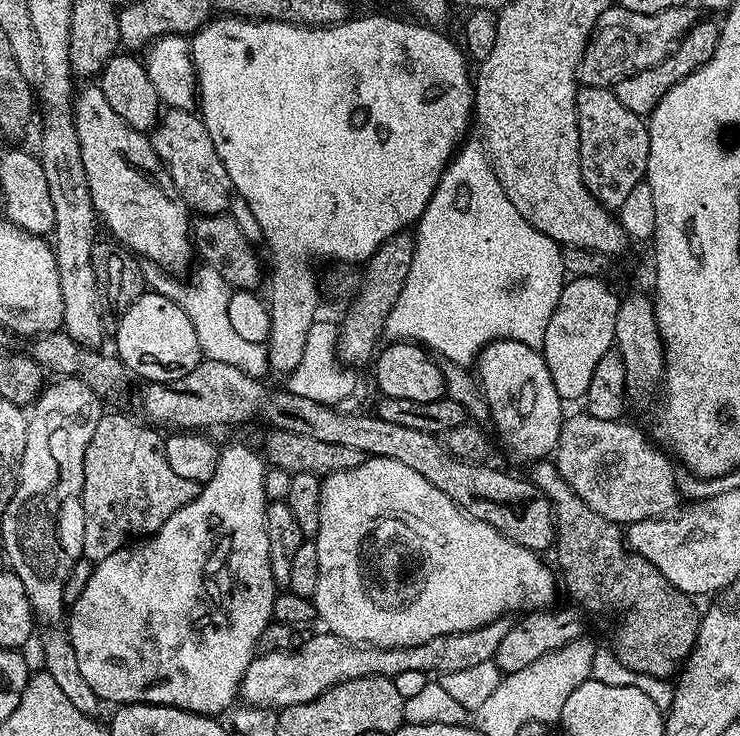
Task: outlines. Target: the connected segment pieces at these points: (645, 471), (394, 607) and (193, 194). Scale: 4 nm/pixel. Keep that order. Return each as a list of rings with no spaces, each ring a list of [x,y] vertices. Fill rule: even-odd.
[[[580,410],[569,420],[567,417],[560,425],[554,463],[564,481],[576,491],[578,498],[582,498],[582,502],[586,502],[590,510],[602,514],[602,518],[627,526],[646,518],[667,516],[677,507],[676,476],[672,473],[673,461],[667,455],[664,457],[660,453],[663,451],[645,433],[644,436],[634,425],[623,424],[620,418],[603,420],[591,416],[587,410]]]
[[[370,456],[358,466],[350,470],[338,470],[323,477],[320,482],[320,509],[318,510],[318,530],[314,537],[318,550],[318,586],[314,603],[319,623],[324,623],[329,633],[340,636],[343,640],[351,640],[353,644],[371,644],[374,648],[405,648],[418,646],[422,642],[430,642],[430,638],[449,636],[459,632],[473,632],[493,621],[507,617],[507,612],[519,613],[521,610],[544,610],[553,603],[556,596],[558,580],[550,569],[544,565],[544,556],[532,548],[522,546],[510,538],[506,538],[494,526],[474,518],[464,509],[458,507],[445,492],[438,490],[434,482],[430,482],[418,470],[410,470],[398,462],[398,458]]]
[[[168,108],[161,115],[156,127],[151,129],[150,139],[154,151],[160,156],[174,186],[190,209],[210,216],[219,216],[229,211],[234,195],[230,174],[226,174],[226,166],[218,156],[214,142],[210,140],[203,119],[195,111],[187,108]]]

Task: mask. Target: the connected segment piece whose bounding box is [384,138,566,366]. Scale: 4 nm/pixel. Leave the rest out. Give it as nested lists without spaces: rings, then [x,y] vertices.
[[[465,139],[457,147],[452,159],[444,167],[444,173],[440,175],[440,181],[426,206],[426,210],[421,214],[418,223],[415,225],[414,239],[416,245],[410,262],[410,272],[406,274],[402,294],[398,294],[398,302],[394,302],[394,306],[384,323],[384,331],[389,337],[401,337],[398,335],[401,334],[403,328],[410,335],[407,337],[420,338],[416,336],[422,336],[420,340],[423,347],[431,350],[437,357],[450,362],[458,362],[465,366],[471,365],[479,356],[480,349],[484,348],[491,340],[513,340],[514,342],[522,342],[526,346],[537,350],[543,347],[546,328],[550,323],[551,315],[554,314],[555,307],[558,306],[559,296],[562,294],[566,283],[562,248],[556,241],[538,231],[530,222],[526,222],[526,218],[522,218],[522,214],[518,214],[514,202],[510,202],[510,198],[506,198],[506,190],[502,190],[502,182],[498,182],[492,164],[489,162],[487,154],[484,153],[483,143],[479,139]]]

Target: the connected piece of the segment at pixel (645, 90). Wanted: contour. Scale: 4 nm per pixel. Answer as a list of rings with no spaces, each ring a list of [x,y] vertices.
[[[703,20],[693,24],[692,29],[680,39],[679,44],[673,48],[672,53],[665,60],[646,70],[630,74],[614,85],[618,102],[622,102],[622,106],[626,106],[626,110],[630,110],[630,114],[638,114],[641,118],[651,116],[654,106],[662,100],[662,94],[666,94],[666,90],[670,90],[670,86],[682,82],[682,78],[694,74],[694,70],[698,70],[702,66],[706,66],[706,62],[710,62],[710,58],[714,56],[714,50],[718,50],[720,24],[717,21]]]

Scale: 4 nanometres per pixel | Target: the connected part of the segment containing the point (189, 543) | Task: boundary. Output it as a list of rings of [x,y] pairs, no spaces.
[[[228,444],[220,448],[218,466],[214,474],[201,487],[200,493],[186,506],[174,510],[166,522],[152,535],[137,539],[93,567],[90,578],[78,594],[78,598],[70,605],[67,617],[66,635],[74,646],[74,654],[78,658],[78,670],[82,670],[82,678],[86,678],[90,690],[98,694],[102,702],[108,700],[112,706],[125,704],[167,704],[169,708],[181,708],[187,712],[196,712],[199,716],[215,717],[216,712],[224,712],[237,703],[240,683],[244,681],[250,662],[258,654],[256,643],[272,620],[272,607],[277,594],[276,583],[270,574],[270,542],[266,538],[266,510],[268,499],[264,496],[264,474],[266,461],[259,451],[256,452],[248,444]]]

